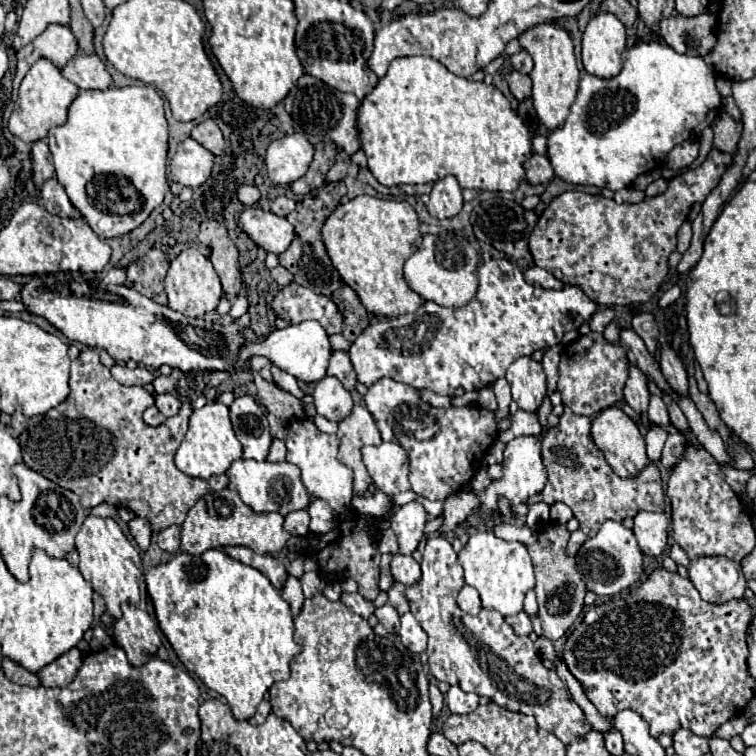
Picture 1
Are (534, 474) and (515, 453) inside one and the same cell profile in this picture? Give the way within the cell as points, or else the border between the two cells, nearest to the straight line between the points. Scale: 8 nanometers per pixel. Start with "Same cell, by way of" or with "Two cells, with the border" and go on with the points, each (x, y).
Same cell, by way of (525, 464)

